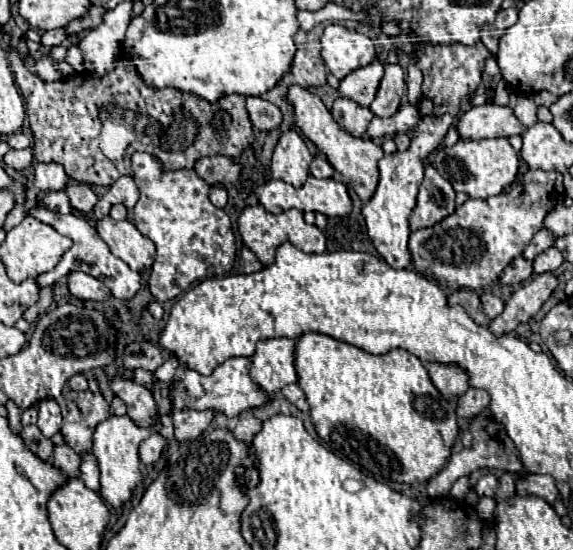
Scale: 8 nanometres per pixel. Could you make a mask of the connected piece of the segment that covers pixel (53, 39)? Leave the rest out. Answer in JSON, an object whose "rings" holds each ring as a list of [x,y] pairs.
{"rings":[[[57,28],[57,30],[49,30],[41,36],[41,44],[51,48],[51,46],[59,46],[63,40],[67,40],[67,32],[65,28]]]}

